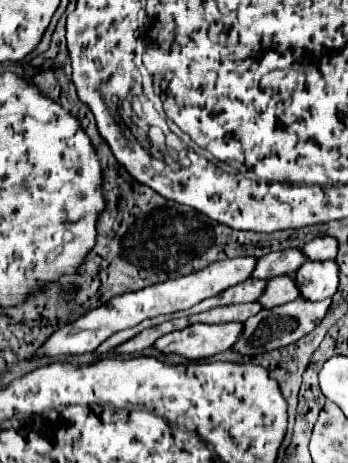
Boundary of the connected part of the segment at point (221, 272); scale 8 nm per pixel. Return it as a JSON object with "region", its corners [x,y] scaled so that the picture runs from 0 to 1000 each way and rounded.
{"region":[[[672,555],[672,559],[644,559],[644,564],[621,564],[615,572],[598,572],[592,581],[454,611],[454,616],[431,616],[420,624],[385,629],[385,633],[362,633],[351,641],[328,641],[328,650],[310,650],[305,659],[247,676],[247,685],[230,685],[224,693],[167,711],[132,741],[126,749],[109,758],[109,767],[236,767],[236,762],[264,762],[282,754],[287,741],[299,741],[310,728],[322,728],[339,715],[374,711],[397,698],[408,698],[414,689],[437,689],[454,680],[483,680],[483,676],[506,676],[506,672],[529,672],[546,667],[552,659],[598,646],[598,641],[621,641],[626,633],[701,611],[724,598],[724,585],[736,581],[736,555]]]}

